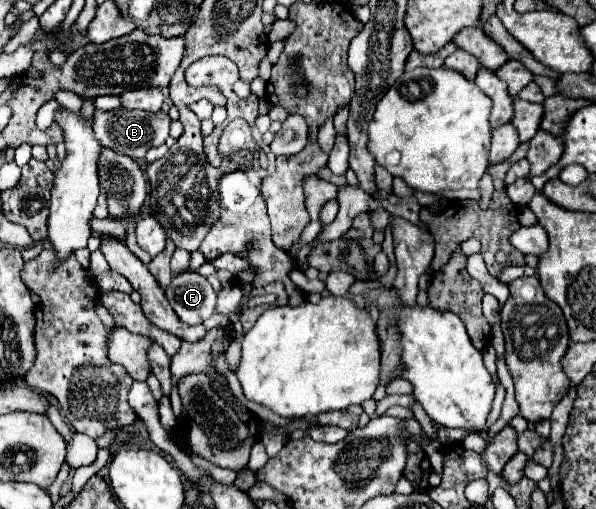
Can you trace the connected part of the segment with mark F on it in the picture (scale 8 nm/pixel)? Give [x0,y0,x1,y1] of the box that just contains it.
[165,272,215,326]

